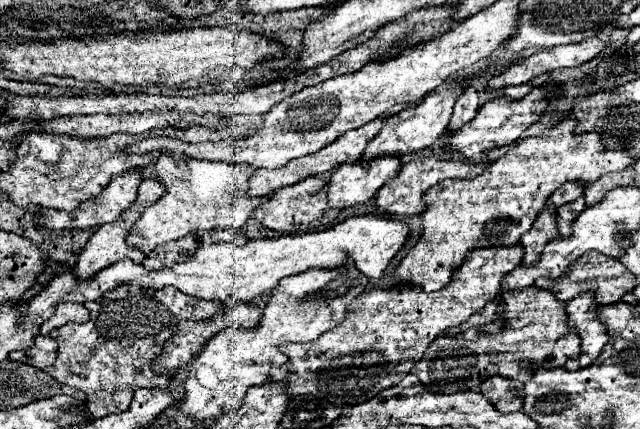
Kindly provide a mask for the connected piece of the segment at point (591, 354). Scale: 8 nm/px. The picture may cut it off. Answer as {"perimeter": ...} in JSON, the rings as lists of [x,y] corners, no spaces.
{"perimeter":[[[584,340],[582,342],[582,354],[580,354],[580,358],[568,360],[564,368],[568,372],[580,370],[580,368],[588,368],[598,358],[598,354],[602,352],[602,348],[604,348],[604,342],[602,340]]]}

